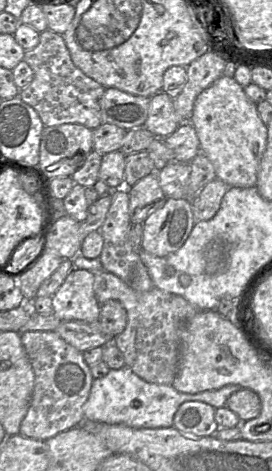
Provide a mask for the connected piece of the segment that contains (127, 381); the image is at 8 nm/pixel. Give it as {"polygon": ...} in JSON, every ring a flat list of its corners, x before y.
{"polygon":[[125,365,117,370,110,369,102,378,93,379,90,395,83,405,84,419,132,428,168,428,173,426,174,416,183,403,200,401,217,409,226,406,227,399,241,388,239,385,226,385,196,394,181,393,172,385,146,382]]}

